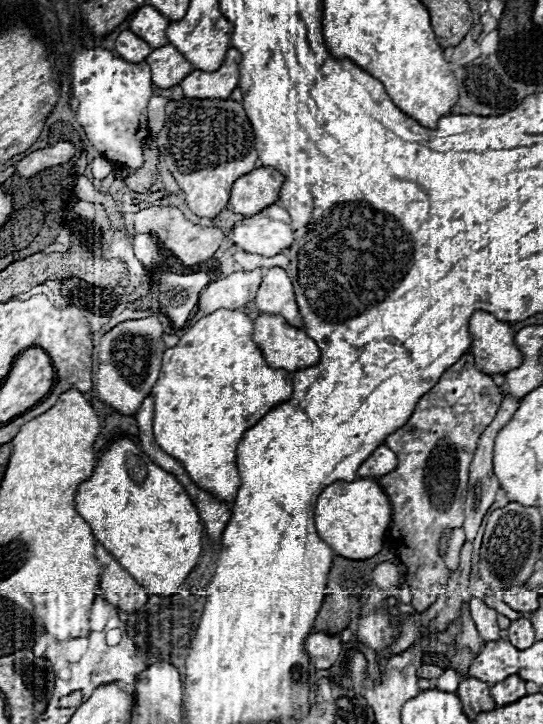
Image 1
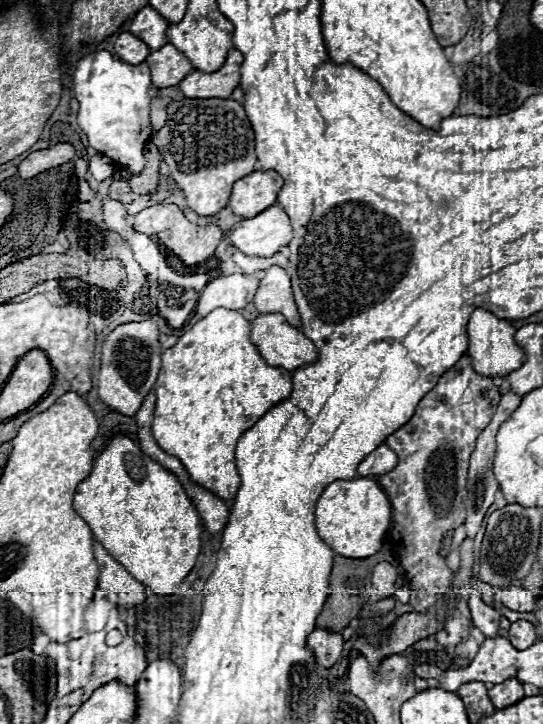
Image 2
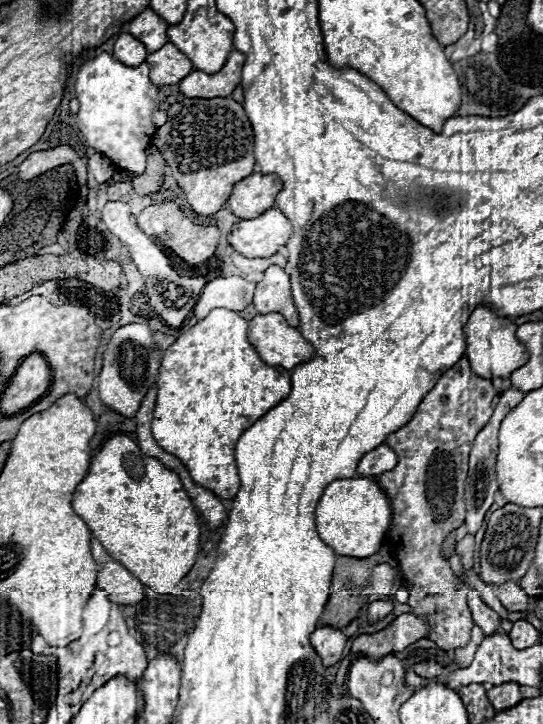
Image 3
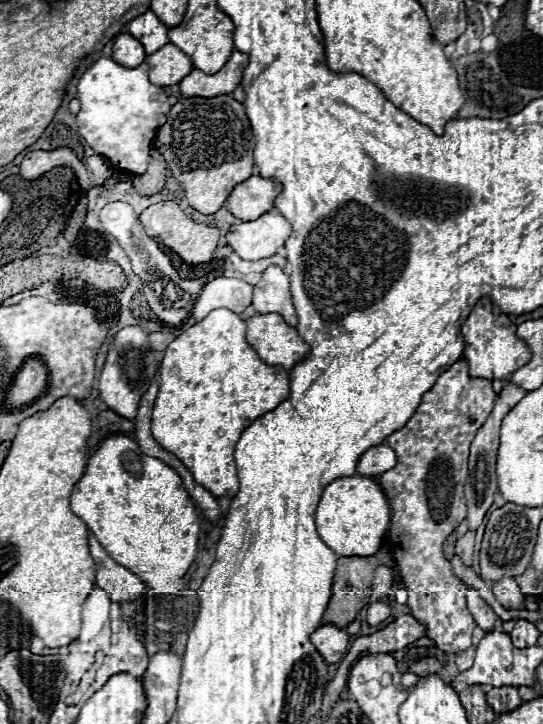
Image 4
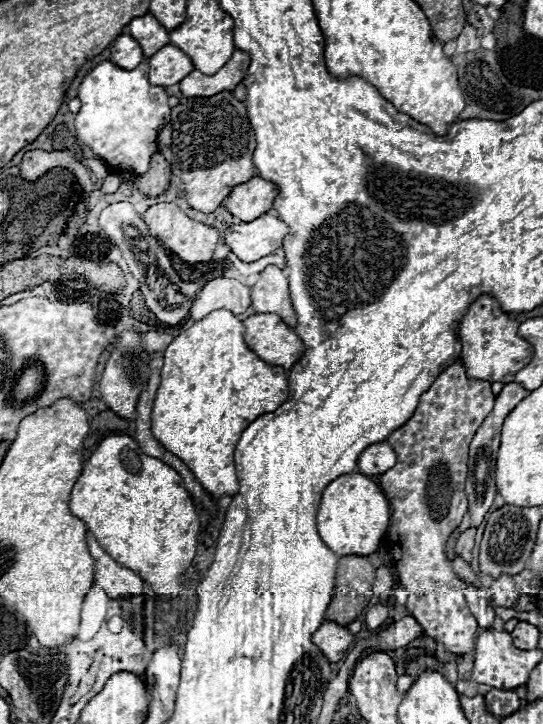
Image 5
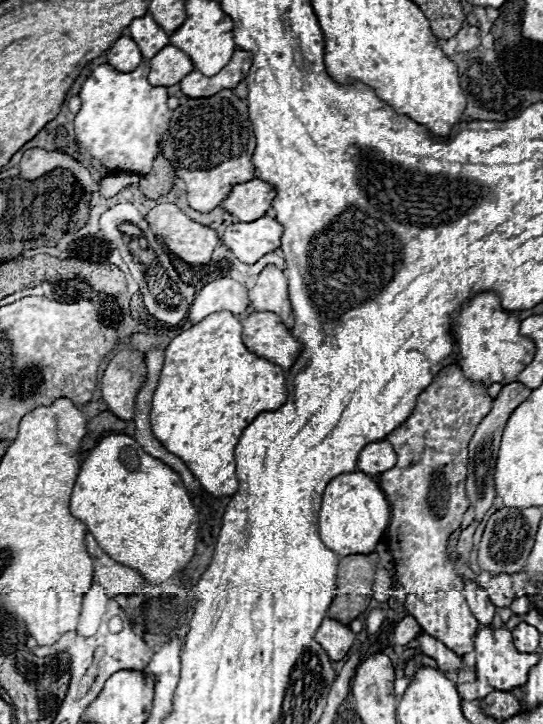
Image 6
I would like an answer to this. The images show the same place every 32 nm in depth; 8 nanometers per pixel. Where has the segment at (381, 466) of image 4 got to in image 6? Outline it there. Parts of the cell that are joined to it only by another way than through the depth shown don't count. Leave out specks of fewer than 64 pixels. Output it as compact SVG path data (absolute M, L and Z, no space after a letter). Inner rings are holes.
M380 440L364 446L358 458L358 470L362 470L364 474L386 472L386 468L392 468L394 464L396 464L396 452L388 440Z

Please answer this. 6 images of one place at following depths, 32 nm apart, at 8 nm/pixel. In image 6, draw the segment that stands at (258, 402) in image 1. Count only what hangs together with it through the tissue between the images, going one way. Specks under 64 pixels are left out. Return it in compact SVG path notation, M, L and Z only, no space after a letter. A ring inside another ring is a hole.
M230 312L210 314L166 348L152 400L152 432L188 466L208 496L232 496L238 492L234 448L242 430L258 414L278 410L286 396L284 370L246 350L240 320Z

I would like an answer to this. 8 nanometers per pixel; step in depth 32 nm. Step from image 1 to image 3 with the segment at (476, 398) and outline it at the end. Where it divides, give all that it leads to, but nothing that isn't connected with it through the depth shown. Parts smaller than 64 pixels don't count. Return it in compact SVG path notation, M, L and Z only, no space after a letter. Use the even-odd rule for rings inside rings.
M462 356L422 398L412 420L386 438L386 444L394 448L398 456L398 464L378 476L378 484L392 506L388 540L396 548L396 560L406 580L406 590L410 592L407 604L412 614L428 620L432 628L428 638L446 652L468 646L474 622L466 606L466 590L456 582L440 548L444 538L466 518L464 484L468 454L478 428L490 420L494 404L498 404L498 392L492 380L474 376L468 358Z

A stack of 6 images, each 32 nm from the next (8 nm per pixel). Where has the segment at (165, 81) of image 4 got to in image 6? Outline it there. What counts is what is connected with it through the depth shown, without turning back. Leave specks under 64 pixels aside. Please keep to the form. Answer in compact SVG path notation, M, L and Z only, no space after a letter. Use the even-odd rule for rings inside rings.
M164 46L152 60L150 60L150 84L162 84L162 86L174 86L186 76L186 72L192 72L192 60L188 54L178 50L176 46Z

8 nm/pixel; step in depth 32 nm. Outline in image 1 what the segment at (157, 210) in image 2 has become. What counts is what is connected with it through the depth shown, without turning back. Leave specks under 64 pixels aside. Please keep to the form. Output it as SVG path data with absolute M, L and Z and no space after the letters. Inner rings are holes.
M150 206L144 208L136 214L130 216L132 218L132 226L136 232L144 232L144 234L156 234L160 238L160 242L174 252L174 256L186 264L186 266L194 266L200 264L208 258L212 258L212 254L218 250L220 242L226 238L224 232L220 228L202 228L192 224L190 220L186 220L186 216L176 208L176 206Z

